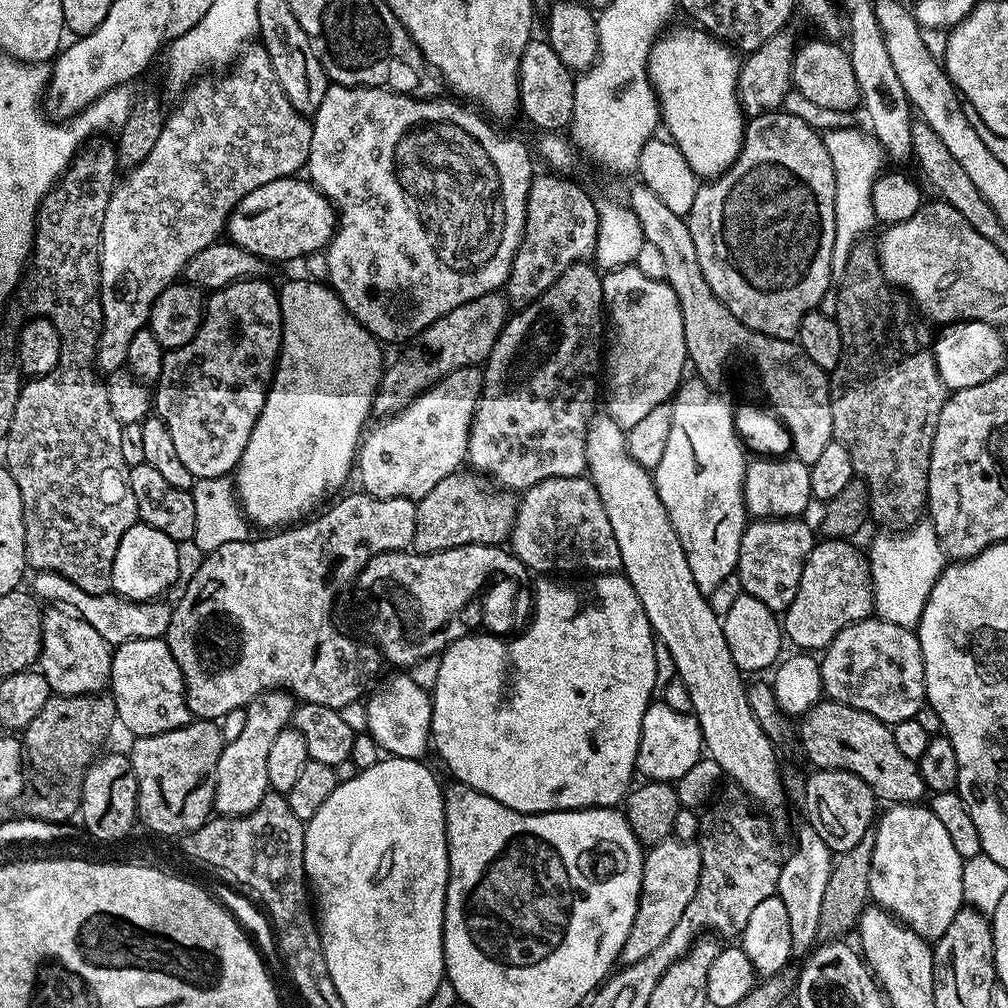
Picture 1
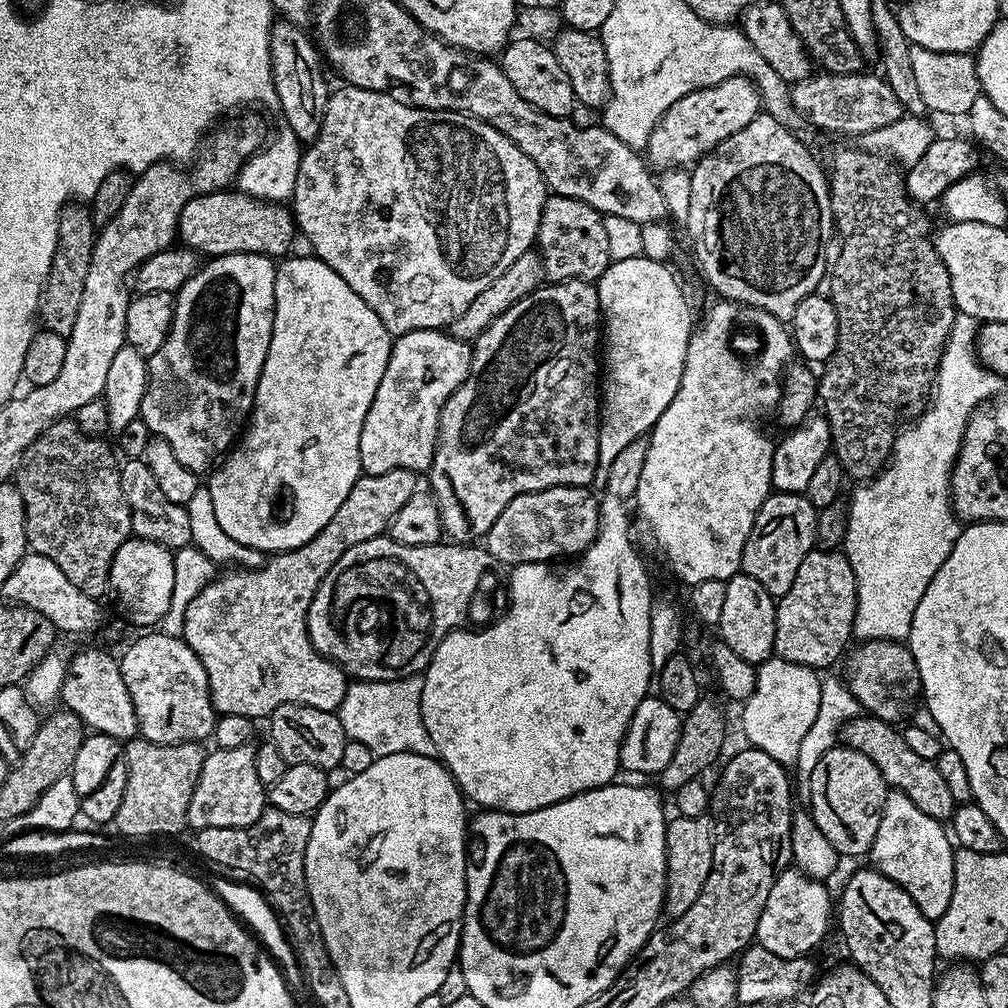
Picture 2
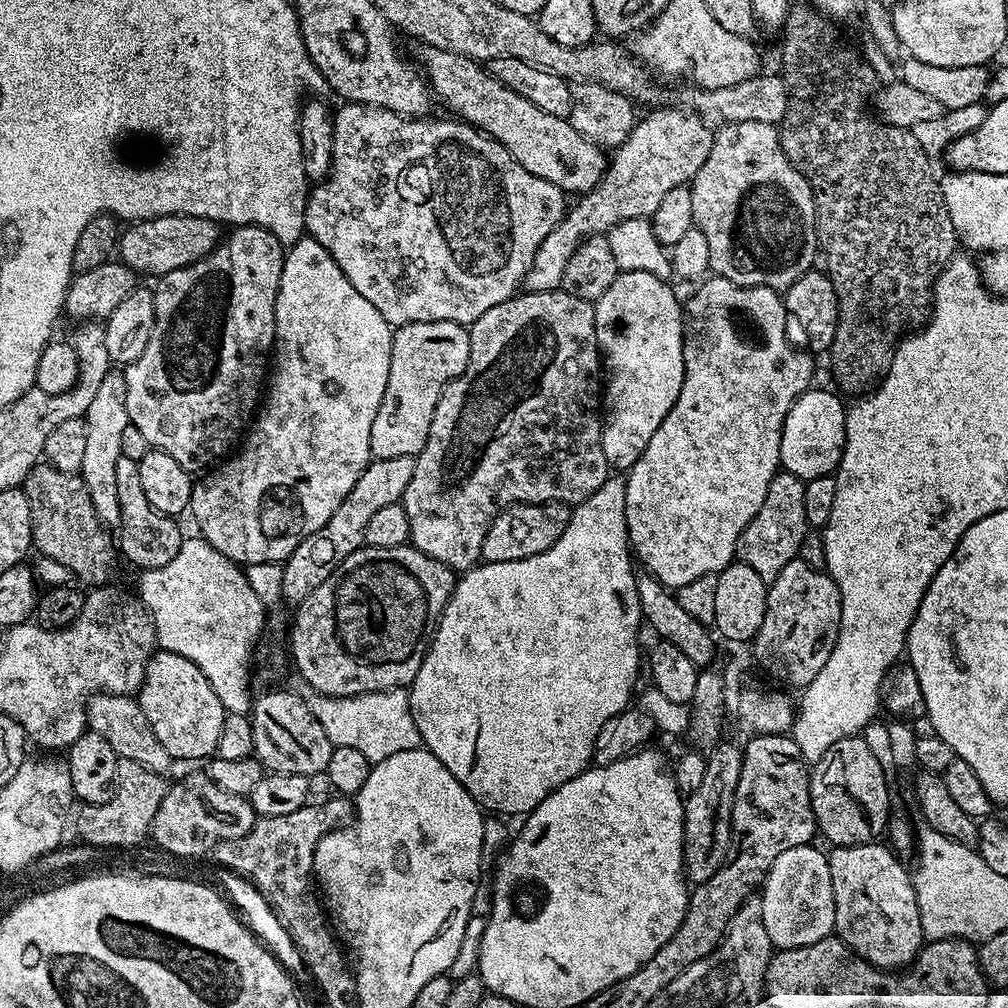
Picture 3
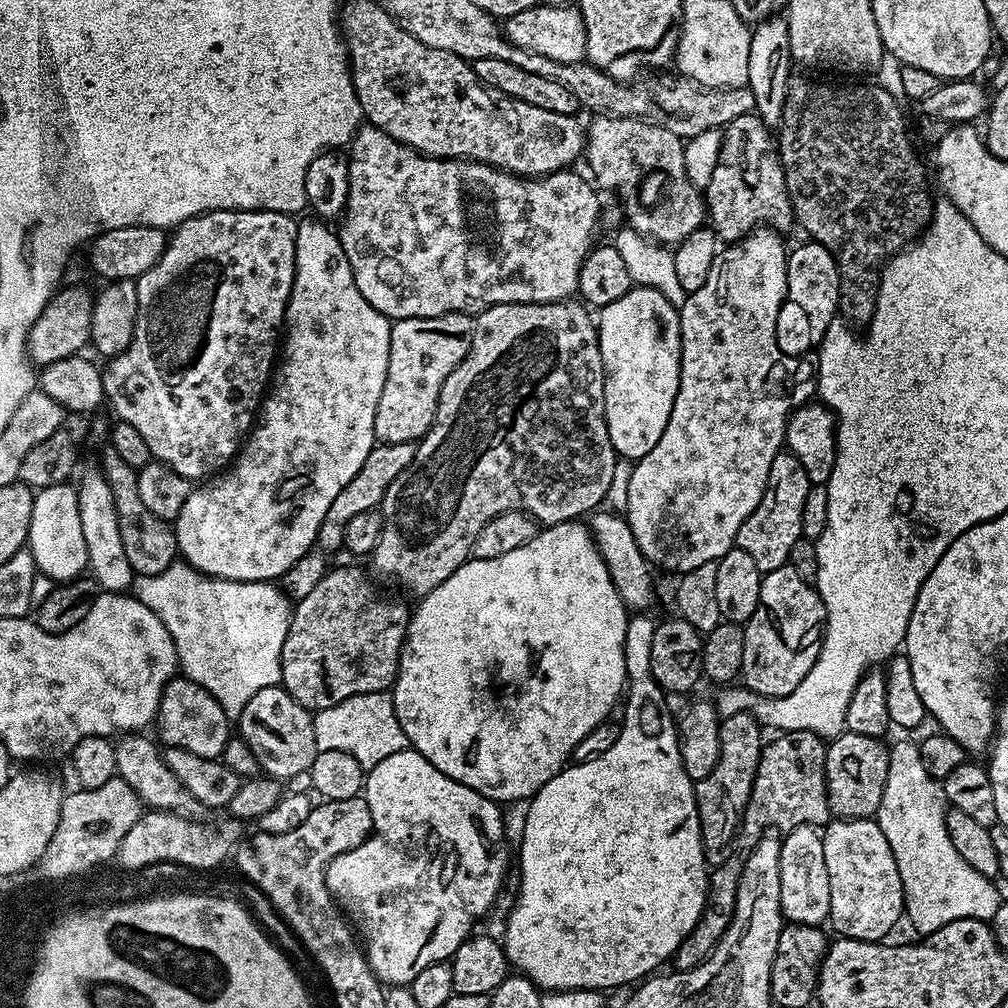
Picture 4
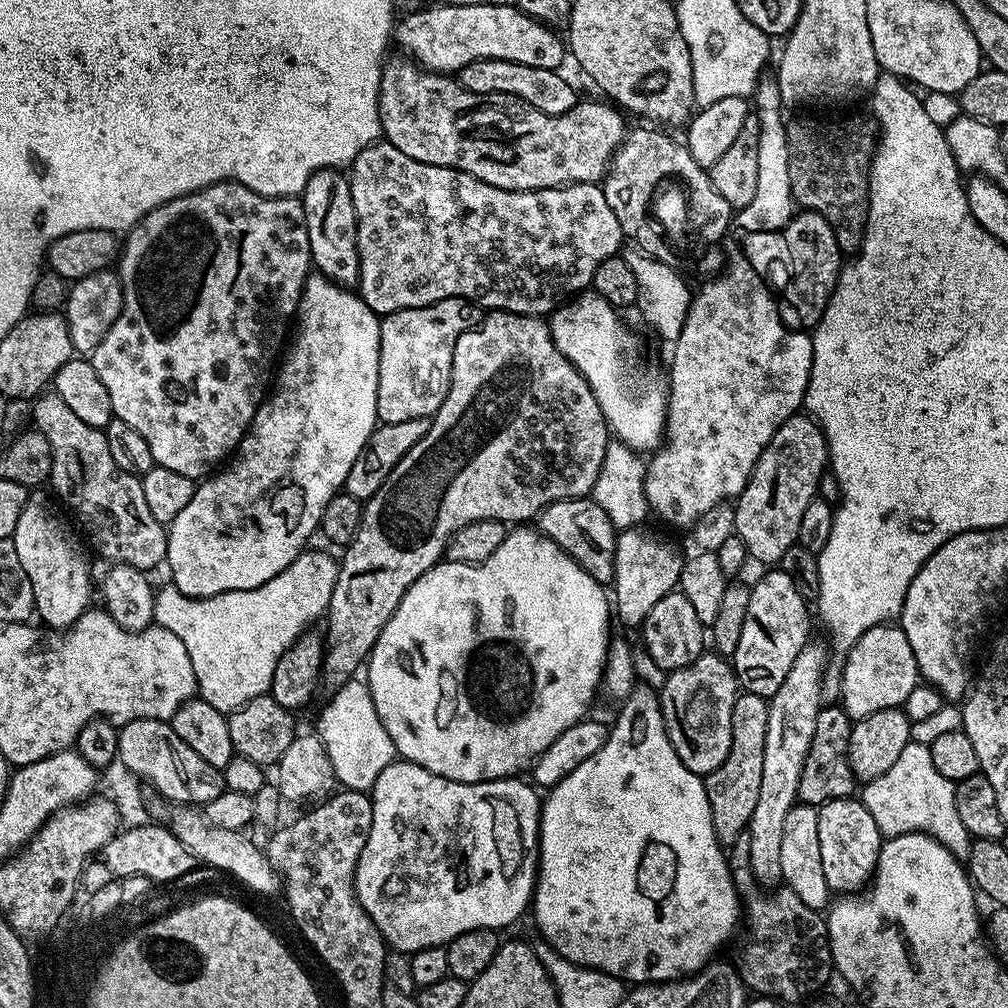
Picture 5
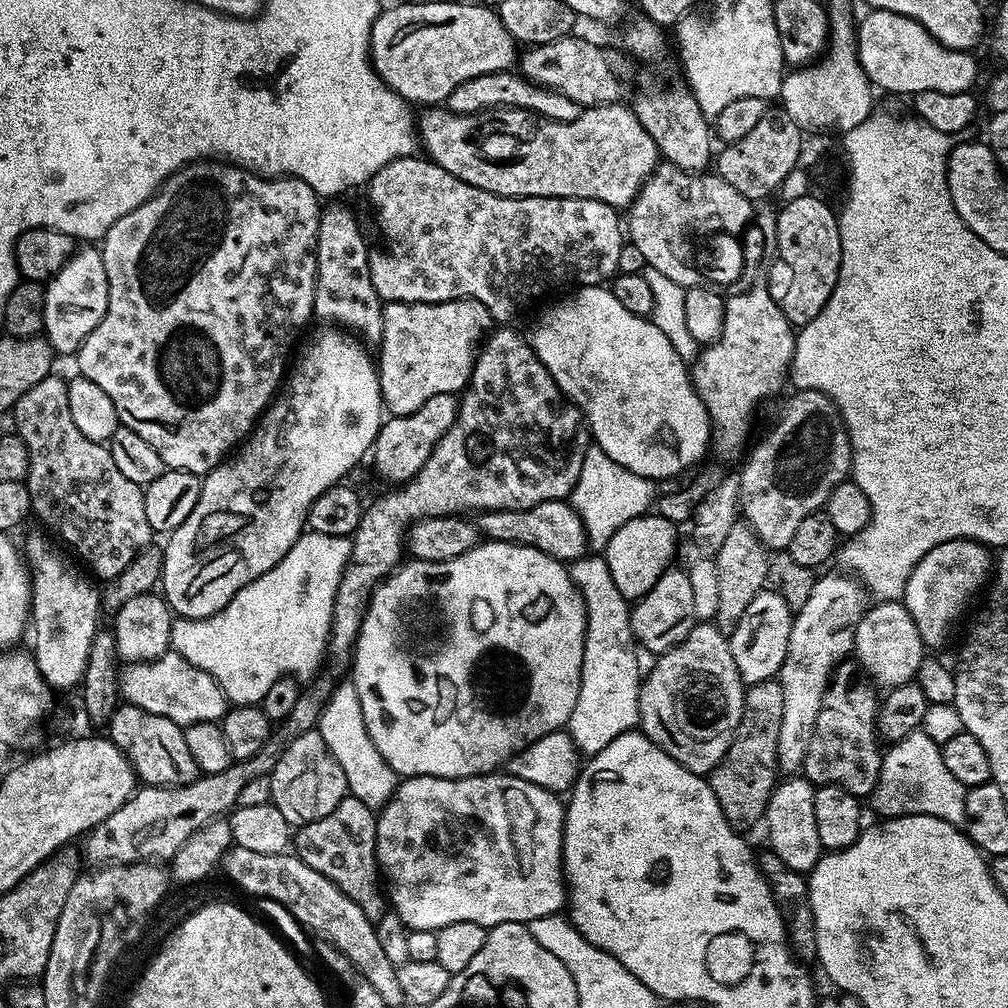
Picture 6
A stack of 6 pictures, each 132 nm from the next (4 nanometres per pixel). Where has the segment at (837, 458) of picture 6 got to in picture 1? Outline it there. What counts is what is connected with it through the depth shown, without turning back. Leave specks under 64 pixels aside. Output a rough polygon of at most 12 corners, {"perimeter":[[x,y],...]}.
{"perimeter":[[804,518],[745,527],[735,576],[783,614],[817,533]]}

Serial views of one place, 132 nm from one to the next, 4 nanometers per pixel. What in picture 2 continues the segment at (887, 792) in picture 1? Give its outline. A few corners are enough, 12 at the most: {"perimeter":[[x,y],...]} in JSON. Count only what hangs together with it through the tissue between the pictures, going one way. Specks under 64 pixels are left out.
{"perimeter":[[876,716],[841,727],[888,786],[922,814],[951,821],[957,802],[935,761]]}

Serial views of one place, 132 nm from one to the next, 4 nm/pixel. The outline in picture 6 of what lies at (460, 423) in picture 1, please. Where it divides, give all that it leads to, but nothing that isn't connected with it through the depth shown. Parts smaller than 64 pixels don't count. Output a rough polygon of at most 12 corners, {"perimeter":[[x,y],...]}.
{"perimeter":[[477,300],[385,303],[393,416],[463,393],[493,324]]}

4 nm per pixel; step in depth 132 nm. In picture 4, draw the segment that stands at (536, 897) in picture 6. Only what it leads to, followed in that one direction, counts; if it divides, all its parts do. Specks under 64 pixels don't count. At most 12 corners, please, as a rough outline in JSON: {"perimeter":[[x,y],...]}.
{"perimeter":[[403,748],[326,886],[385,986],[492,908],[501,805]]}

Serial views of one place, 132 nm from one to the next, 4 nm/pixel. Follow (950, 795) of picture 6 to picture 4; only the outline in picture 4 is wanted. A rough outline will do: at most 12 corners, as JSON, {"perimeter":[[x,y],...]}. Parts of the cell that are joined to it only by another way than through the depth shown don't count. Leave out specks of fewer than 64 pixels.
{"perimeter":[[891,743],[875,820],[920,936],[991,921],[1003,895],[963,861],[941,781]]}

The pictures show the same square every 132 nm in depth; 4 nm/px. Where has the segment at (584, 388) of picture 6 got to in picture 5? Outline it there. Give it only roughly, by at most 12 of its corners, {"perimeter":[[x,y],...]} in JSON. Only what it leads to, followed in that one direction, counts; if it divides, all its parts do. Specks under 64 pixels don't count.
{"perimeter":[[606,298],[551,313],[611,435],[660,447],[668,386]]}

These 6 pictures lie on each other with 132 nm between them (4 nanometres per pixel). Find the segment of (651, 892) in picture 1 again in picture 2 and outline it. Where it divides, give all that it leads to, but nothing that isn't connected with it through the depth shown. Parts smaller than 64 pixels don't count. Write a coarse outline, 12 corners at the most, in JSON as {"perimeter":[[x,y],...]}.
{"perimeter":[[707,815],[667,821],[664,912],[686,914],[714,850]]}

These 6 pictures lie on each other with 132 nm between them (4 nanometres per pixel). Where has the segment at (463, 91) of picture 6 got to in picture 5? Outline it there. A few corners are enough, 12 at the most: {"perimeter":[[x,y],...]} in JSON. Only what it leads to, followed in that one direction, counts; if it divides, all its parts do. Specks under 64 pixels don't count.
{"perimeter":[[486,58],[462,66],[463,88],[514,96],[542,114],[578,103],[555,68]]}

